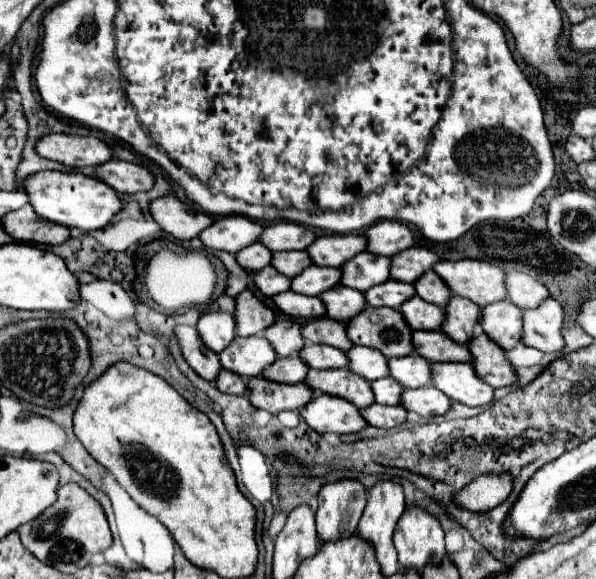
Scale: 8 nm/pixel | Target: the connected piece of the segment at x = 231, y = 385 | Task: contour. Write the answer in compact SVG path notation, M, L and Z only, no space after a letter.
M221 370L217 376L215 386L225 392L225 394L239 394L239 396L247 396L247 380L239 378L237 374L231 374L229 370Z

